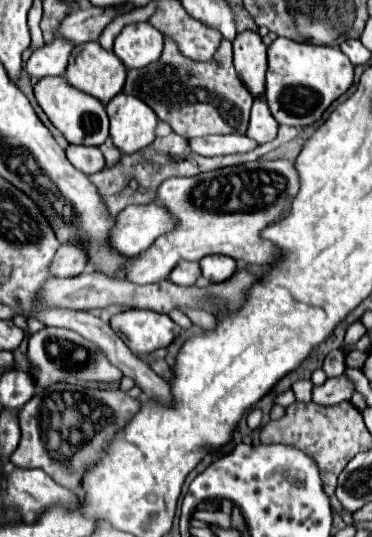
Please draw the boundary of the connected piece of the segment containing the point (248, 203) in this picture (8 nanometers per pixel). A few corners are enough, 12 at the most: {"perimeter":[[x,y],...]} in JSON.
{"perimeter":[[291,160],[167,178],[175,228],[113,278],[167,280],[181,260],[271,264],[259,232],[287,214]]}

